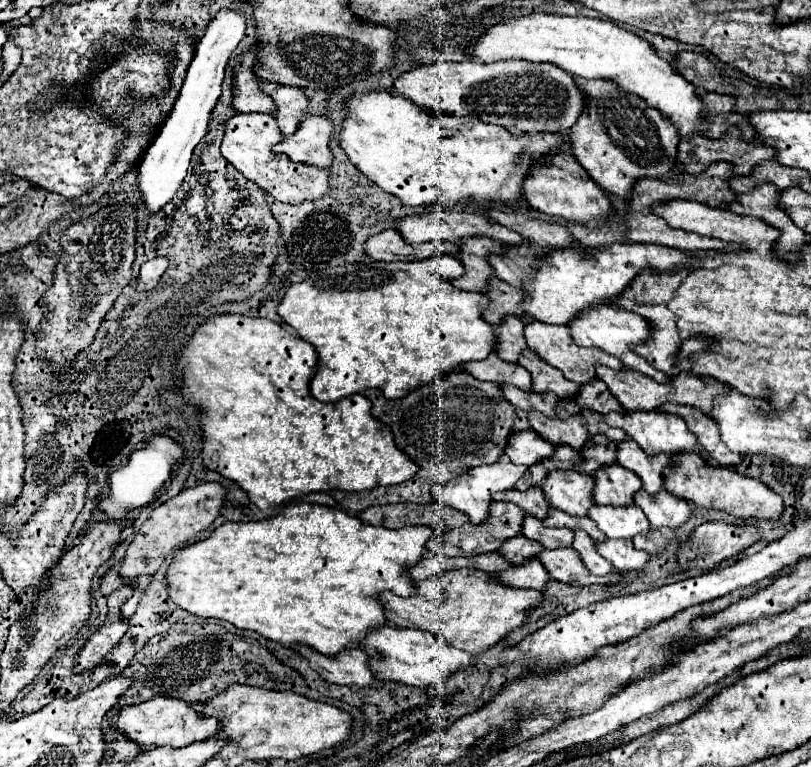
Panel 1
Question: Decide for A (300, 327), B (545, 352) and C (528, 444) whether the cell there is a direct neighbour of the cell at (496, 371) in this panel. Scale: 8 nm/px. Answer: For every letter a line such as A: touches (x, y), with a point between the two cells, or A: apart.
A: touches (477, 359)
B: apart
C: apart

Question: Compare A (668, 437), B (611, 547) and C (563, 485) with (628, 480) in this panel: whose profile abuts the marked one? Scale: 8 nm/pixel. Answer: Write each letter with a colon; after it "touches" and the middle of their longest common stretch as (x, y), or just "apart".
A: apart
B: apart
C: touches (592, 488)

